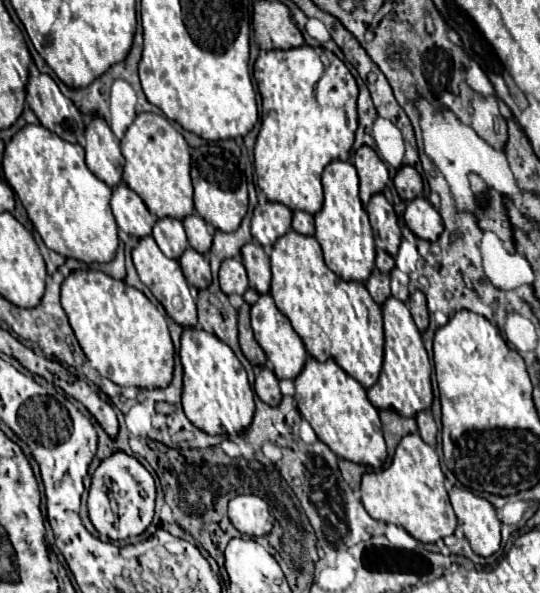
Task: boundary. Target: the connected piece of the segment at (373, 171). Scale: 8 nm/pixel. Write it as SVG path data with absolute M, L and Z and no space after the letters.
M362 146L356 150L354 166L360 178L360 198L362 198L362 204L366 206L372 194L378 194L384 190L390 178L388 168L382 162L382 158L376 154L376 150L372 150L370 146Z

